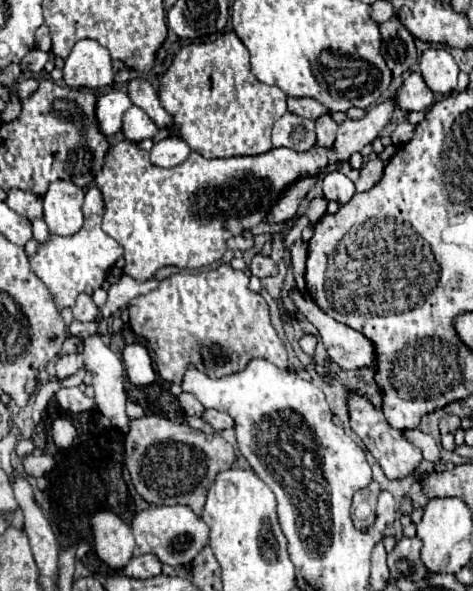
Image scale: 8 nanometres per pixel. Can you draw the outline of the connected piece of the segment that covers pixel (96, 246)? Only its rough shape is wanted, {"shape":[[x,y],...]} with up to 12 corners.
{"shape":[[89,187],[83,227],[51,235],[29,257],[59,311],[101,287],[121,245],[101,229]]}

